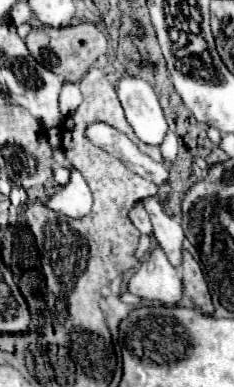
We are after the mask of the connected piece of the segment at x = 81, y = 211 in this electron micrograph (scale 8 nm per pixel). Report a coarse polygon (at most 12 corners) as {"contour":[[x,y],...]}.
{"contour":[[83,178],[49,194],[45,206],[83,218],[93,204]]}

